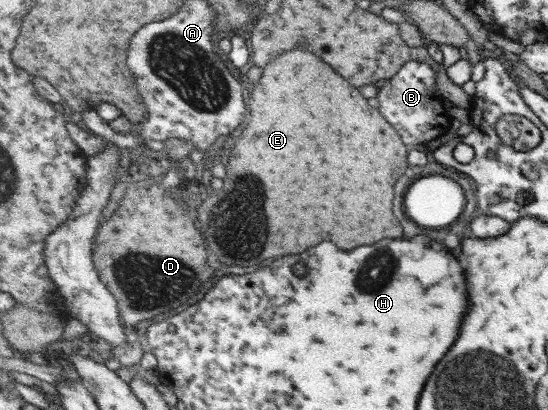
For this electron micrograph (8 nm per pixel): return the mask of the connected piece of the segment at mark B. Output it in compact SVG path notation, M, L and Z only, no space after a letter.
M410 61L390 80L390 84L382 87L378 93L381 111L401 133L405 144L428 144L451 131L453 118L438 88L438 77L440 76L432 65Z

